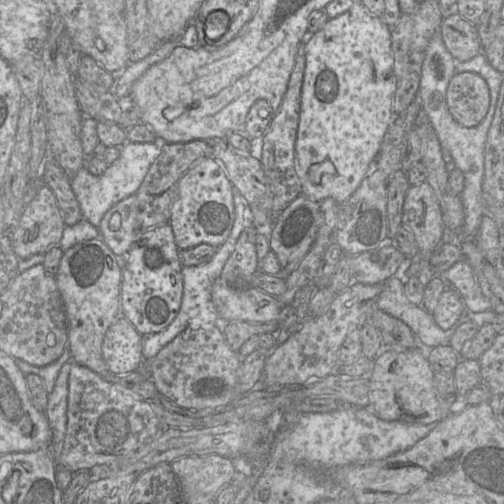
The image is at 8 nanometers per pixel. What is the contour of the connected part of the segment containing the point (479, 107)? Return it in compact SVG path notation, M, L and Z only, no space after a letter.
M474 72L456 73L447 88L447 104L453 118L462 126L479 125L490 107L490 89Z

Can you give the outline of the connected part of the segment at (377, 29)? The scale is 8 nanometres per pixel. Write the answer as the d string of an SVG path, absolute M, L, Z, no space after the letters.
M355 3L343 14L330 18L323 29L305 40L304 72L300 119L296 140L296 172L302 194L320 203L331 197L344 203L368 175L370 163L377 157L391 125L396 92L391 28L381 17L373 16L363 3Z

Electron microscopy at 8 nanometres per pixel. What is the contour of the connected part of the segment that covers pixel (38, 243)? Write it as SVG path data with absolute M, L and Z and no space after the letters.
M42 185L35 197L26 204L17 226L11 233L15 254L19 259L39 253L45 254L51 247L59 245L65 225L54 193L48 186Z

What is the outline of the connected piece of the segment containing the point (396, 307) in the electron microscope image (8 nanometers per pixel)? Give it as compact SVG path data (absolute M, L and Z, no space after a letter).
M394 276L384 283L377 308L407 324L425 350L450 345L451 337L461 324L469 320L470 313L465 307L456 323L451 328L443 330L423 305L417 306L407 299L403 282Z

